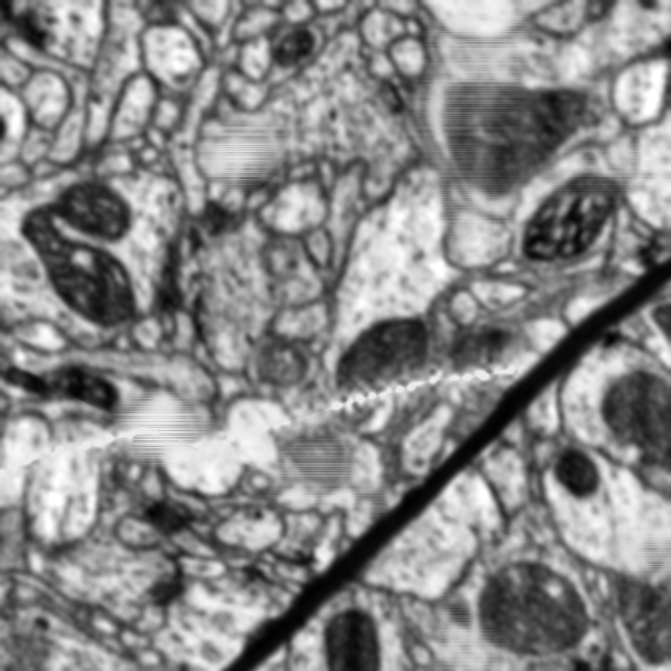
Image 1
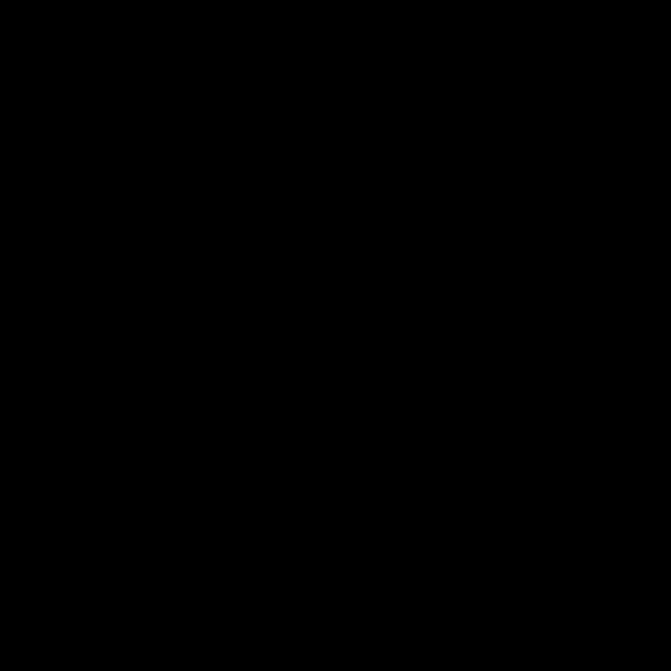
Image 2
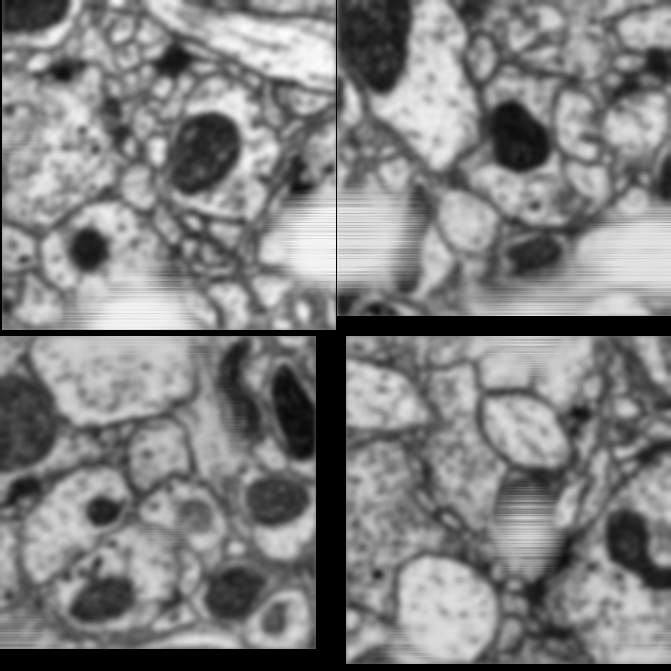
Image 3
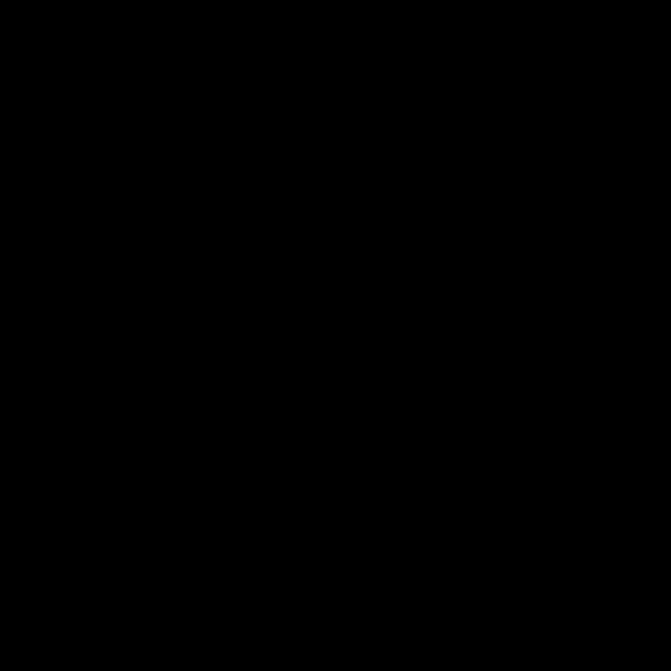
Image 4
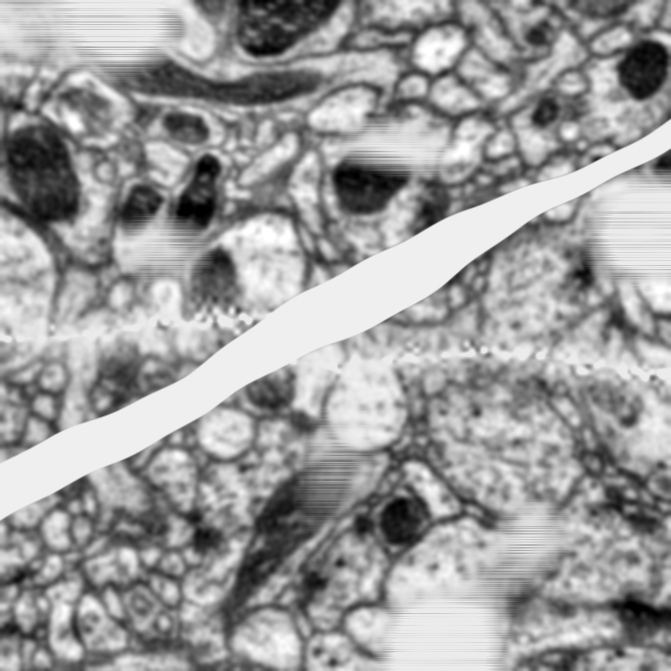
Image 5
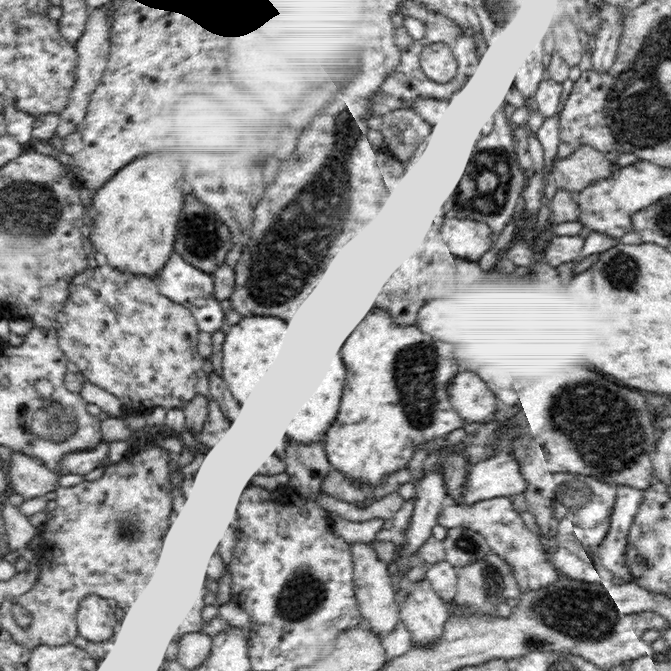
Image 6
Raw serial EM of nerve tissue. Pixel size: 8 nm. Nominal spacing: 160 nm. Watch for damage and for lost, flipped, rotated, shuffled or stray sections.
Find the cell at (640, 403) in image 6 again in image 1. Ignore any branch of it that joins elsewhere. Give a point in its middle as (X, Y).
(508, 475)

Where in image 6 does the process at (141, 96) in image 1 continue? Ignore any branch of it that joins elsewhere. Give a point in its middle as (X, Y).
(3, 381)

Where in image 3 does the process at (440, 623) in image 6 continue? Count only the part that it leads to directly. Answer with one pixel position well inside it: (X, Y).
(395, 173)

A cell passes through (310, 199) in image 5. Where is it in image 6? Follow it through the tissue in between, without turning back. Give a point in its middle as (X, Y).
(376, 597)

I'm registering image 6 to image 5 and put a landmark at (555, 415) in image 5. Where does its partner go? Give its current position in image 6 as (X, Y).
(97, 387)

